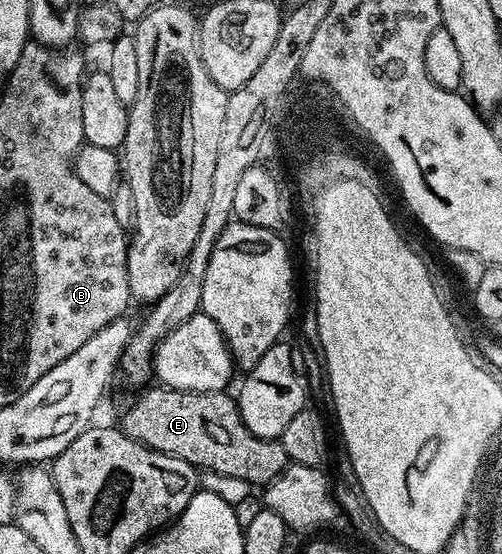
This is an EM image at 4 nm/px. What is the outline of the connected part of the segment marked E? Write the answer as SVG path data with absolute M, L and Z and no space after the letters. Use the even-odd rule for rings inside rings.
M168 387L146 388L129 405L119 428L131 439L160 453L191 463L193 468L219 475L235 475L251 487L264 487L291 462L280 440L257 437L243 423L236 400L228 392L196 393Z

